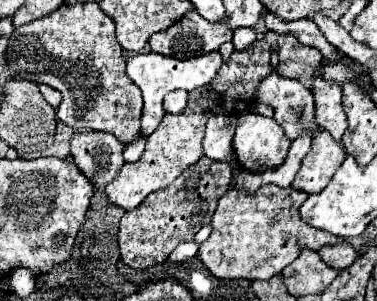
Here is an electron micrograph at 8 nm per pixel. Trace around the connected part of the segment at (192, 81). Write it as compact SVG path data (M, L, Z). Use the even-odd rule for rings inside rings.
M208 52L202 54L198 58L190 58L190 60L176 60L176 58L166 58L162 54L134 54L126 58L126 74L134 80L134 84L142 90L142 98L144 98L144 110L142 110L142 136L150 136L150 132L154 132L154 128L160 124L164 110L162 110L162 100L166 96L166 92L170 90L196 90L198 86L210 84L210 80L214 80L214 76L218 74L218 68L222 66L223 59L220 52Z

